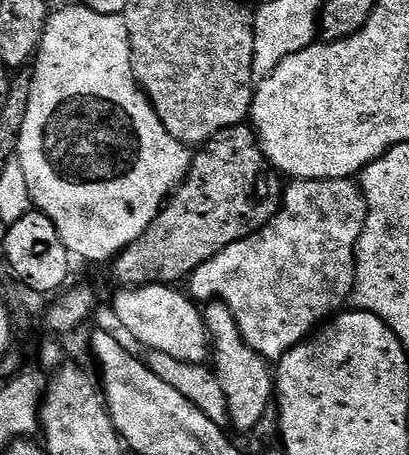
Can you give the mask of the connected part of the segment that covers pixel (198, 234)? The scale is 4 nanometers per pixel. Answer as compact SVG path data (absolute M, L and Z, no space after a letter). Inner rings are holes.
M244 125L230 127L220 135L206 140L193 152L190 168L186 178L174 188L174 194L163 203L157 215L140 237L132 245L124 248L114 256L114 279L119 288L147 287L148 285L178 285L178 282L189 280L193 271L200 269L204 261L216 257L228 245L244 237L254 235L261 227L270 223L270 219L280 206L279 196L274 196L274 183L266 176L267 164L256 148L255 136Z

